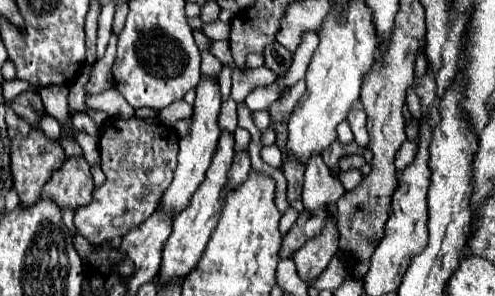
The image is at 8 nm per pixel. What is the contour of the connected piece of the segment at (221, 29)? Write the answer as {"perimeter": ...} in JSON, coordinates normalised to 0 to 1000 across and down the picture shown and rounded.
{"perimeter":[[[426,71],[426,78],[410,78],[406,105],[422,125],[422,132],[463,132],[463,84],[446,78],[446,71]]]}

